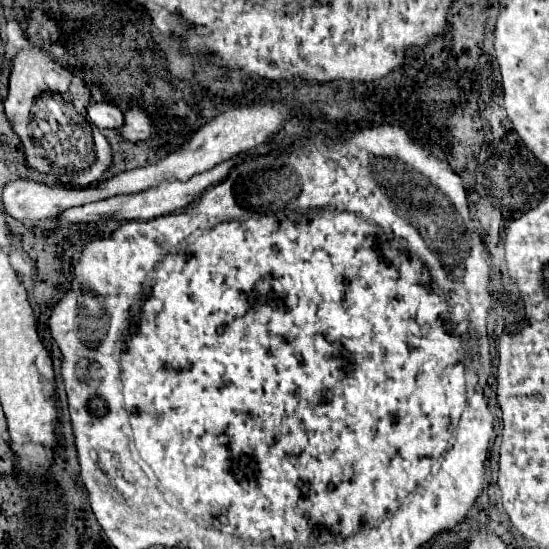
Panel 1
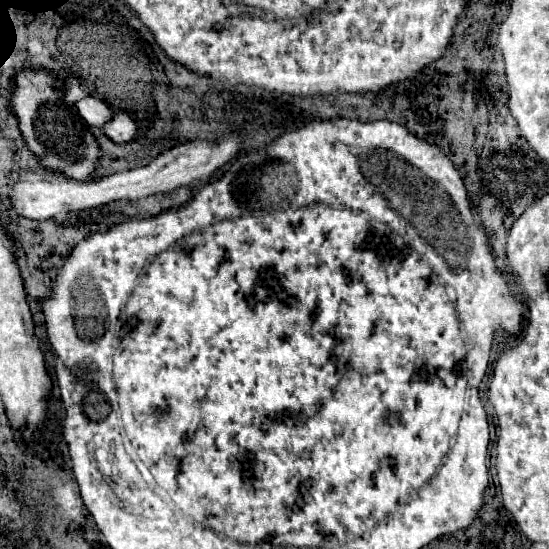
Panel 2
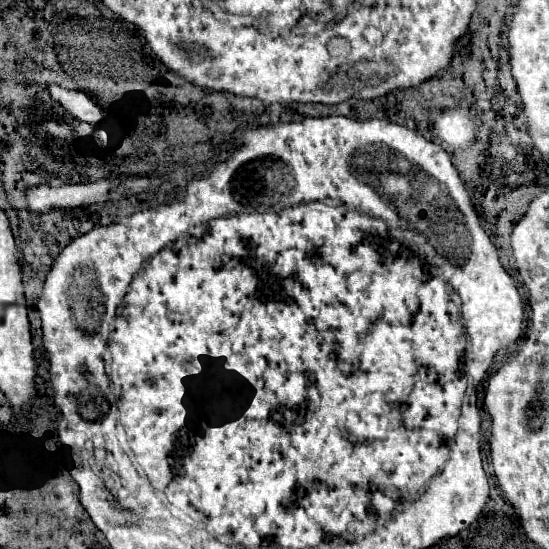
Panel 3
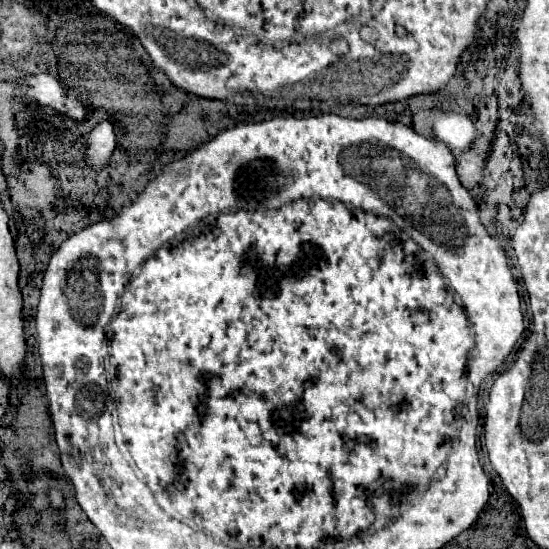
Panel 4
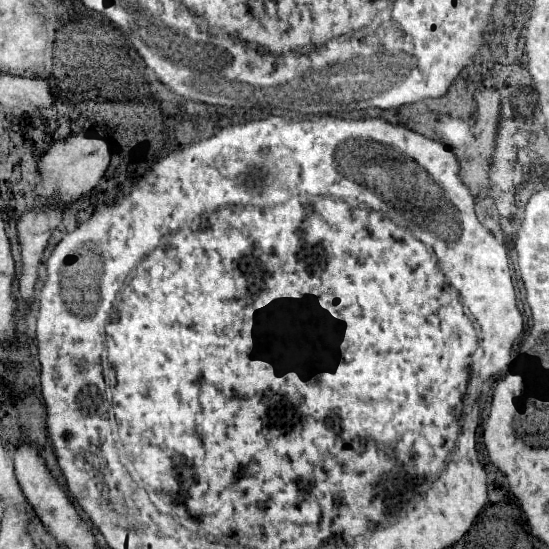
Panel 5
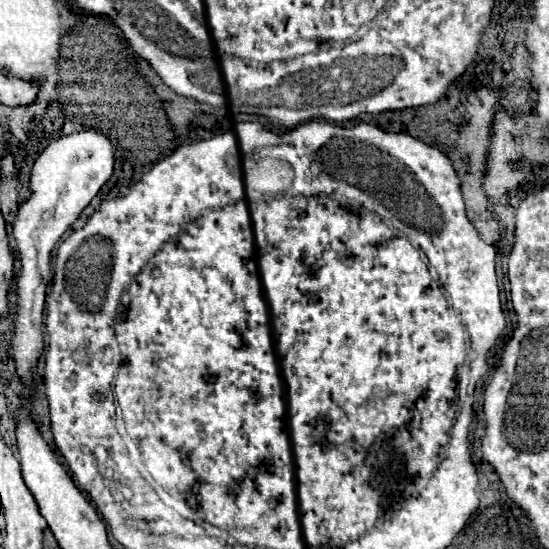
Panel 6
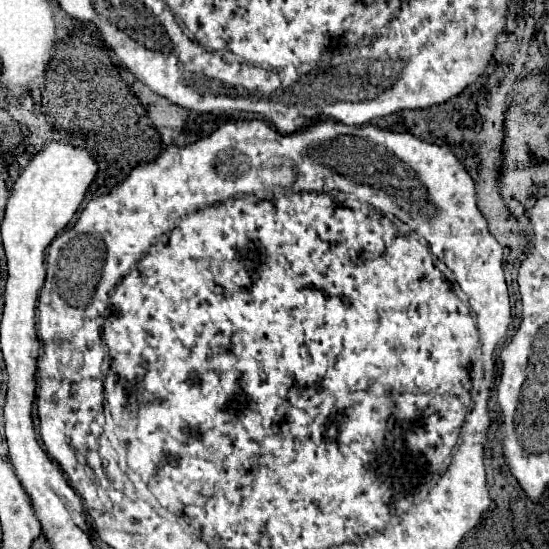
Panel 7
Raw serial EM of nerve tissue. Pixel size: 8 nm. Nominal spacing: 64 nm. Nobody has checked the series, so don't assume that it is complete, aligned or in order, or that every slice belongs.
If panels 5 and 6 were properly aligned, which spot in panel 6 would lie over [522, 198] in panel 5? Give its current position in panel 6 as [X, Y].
[512, 200]

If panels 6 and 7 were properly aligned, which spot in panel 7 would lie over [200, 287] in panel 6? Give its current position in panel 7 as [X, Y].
[188, 289]

